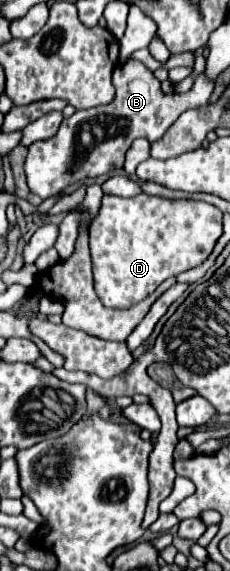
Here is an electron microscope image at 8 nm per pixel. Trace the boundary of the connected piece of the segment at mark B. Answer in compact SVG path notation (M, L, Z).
M128 59L124 65L114 69L112 83L116 89L112 103L92 107L90 111L76 111L72 117L62 121L54 137L30 145L24 169L32 195L46 199L72 183L78 185L112 169L122 169L124 153L136 137L144 137L148 141L160 139L164 131L180 117L180 113L208 105L214 89L214 83L210 83L202 73L194 79L194 87L188 93L164 95L154 73L134 59Z

